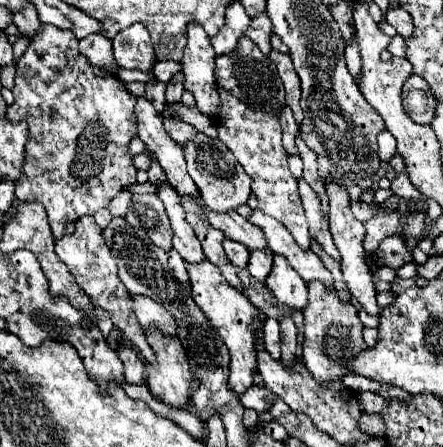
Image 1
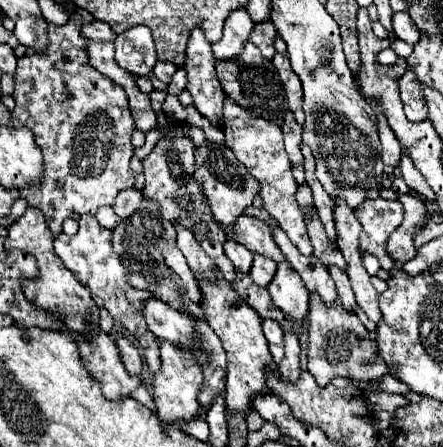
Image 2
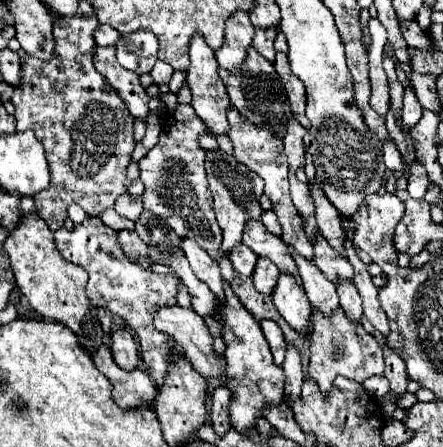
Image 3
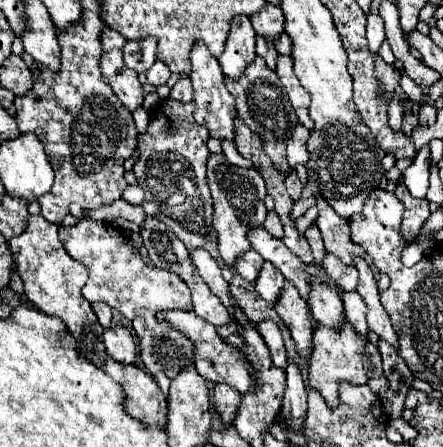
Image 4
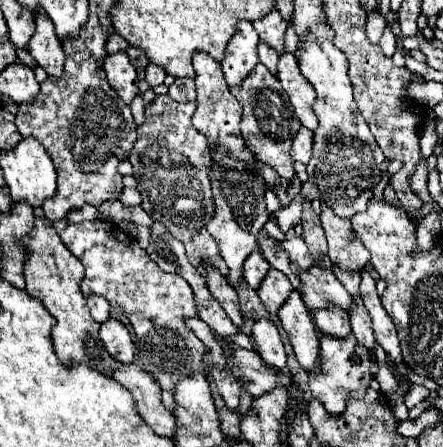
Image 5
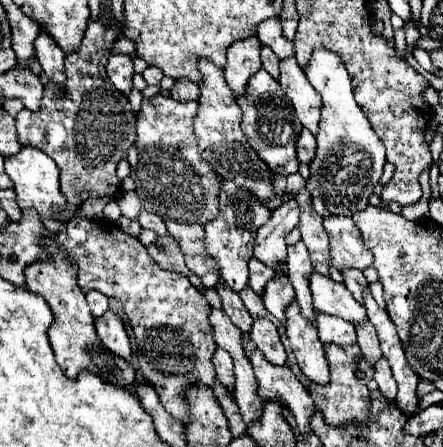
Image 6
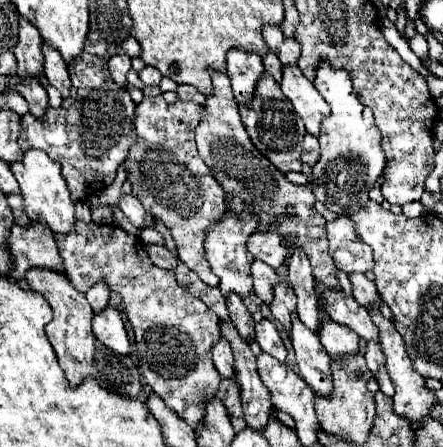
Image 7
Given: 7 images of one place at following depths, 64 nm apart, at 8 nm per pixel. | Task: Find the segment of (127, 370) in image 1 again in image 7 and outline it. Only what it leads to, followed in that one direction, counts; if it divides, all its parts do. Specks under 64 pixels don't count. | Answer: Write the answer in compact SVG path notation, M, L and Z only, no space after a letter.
M108 306L98 312L92 320L92 332L106 348L118 354L130 354L130 342L124 328L124 320L120 318L120 312L116 308Z

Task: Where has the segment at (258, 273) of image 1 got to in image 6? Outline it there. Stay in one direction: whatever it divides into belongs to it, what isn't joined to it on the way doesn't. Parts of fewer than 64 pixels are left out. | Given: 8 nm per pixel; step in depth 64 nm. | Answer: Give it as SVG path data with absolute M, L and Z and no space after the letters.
M276 274L274 280L268 282L268 288L264 290L264 306L266 310L276 316L280 324L286 324L286 308L294 302L294 288L290 280L284 274Z

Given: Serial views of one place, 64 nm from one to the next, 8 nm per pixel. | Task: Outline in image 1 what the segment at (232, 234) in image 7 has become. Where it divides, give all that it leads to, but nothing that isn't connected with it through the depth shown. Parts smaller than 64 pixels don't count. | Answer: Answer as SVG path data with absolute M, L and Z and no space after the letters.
M198 134L196 140L186 142L182 150L186 154L188 174L196 182L200 190L200 198L212 212L226 214L230 210L236 210L240 204L248 202L252 194L252 178L244 172L242 164L232 156L232 152L224 148L224 144L220 144L220 140L212 140L204 134Z

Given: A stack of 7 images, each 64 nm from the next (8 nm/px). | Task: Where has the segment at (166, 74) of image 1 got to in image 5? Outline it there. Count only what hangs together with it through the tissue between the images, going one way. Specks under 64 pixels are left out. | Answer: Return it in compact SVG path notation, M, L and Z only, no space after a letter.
M148 64L148 68L146 68L146 82L148 82L152 88L158 86L158 84L162 84L164 78L166 78L164 68L160 68L160 66L156 66L156 64Z

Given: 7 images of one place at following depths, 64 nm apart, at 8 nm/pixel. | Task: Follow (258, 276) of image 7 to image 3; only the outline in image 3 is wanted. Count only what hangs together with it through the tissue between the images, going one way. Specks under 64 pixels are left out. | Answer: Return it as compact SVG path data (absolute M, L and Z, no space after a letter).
M248 246L244 248L236 248L236 252L232 252L232 256L228 256L234 270L240 272L242 276L252 276L254 268L256 268L256 262L258 262L258 256L256 252L252 252Z

